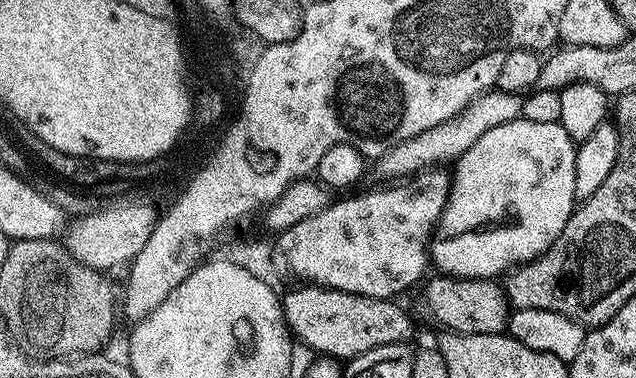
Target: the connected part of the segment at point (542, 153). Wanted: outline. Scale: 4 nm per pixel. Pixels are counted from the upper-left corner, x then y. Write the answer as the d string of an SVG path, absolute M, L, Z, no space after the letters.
M518 117L495 129L487 129L487 133L483 133L483 137L479 137L479 141L475 141L475 145L471 145L471 149L467 149L467 153L463 153L461 158L456 160L457 173L455 171L452 174L449 199L445 202L445 212L442 213L441 220L435 229L431 245L432 266L434 268L437 266L436 270L442 275L455 275L459 279L493 279L497 277L497 274L500 276L520 264L531 262L538 255L542 255L557 240L565 220L573 214L577 199L575 193L576 156L577 143L569 136L567 129L563 129L561 122L539 125L535 121L527 121Z

